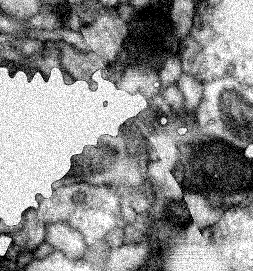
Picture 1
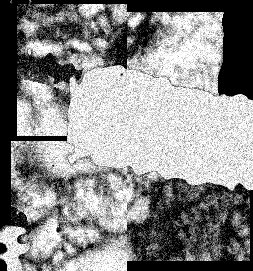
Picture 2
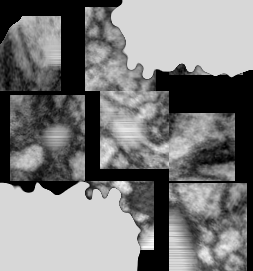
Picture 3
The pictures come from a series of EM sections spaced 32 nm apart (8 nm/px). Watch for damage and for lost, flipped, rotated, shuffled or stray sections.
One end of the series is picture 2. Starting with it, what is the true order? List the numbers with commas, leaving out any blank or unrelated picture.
2, 3, 1

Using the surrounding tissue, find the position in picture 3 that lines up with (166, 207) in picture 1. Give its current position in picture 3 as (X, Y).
(71, 144)

